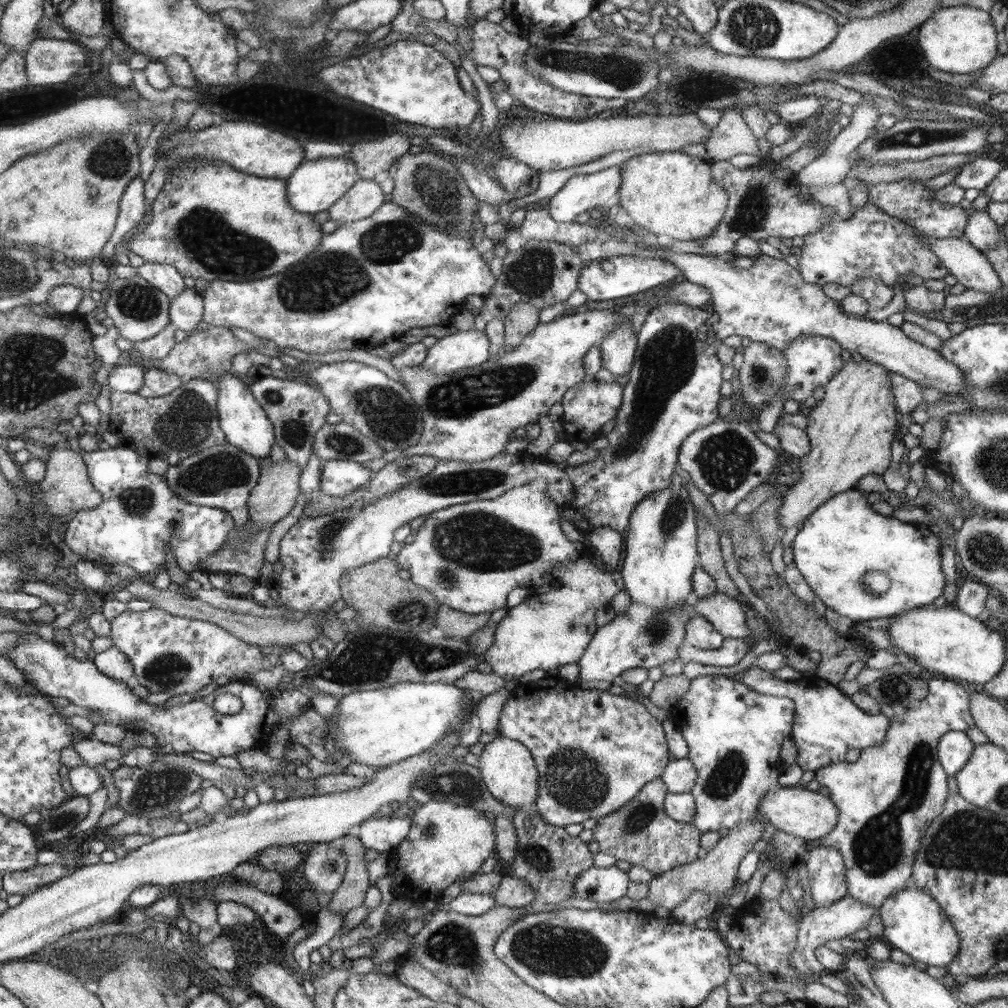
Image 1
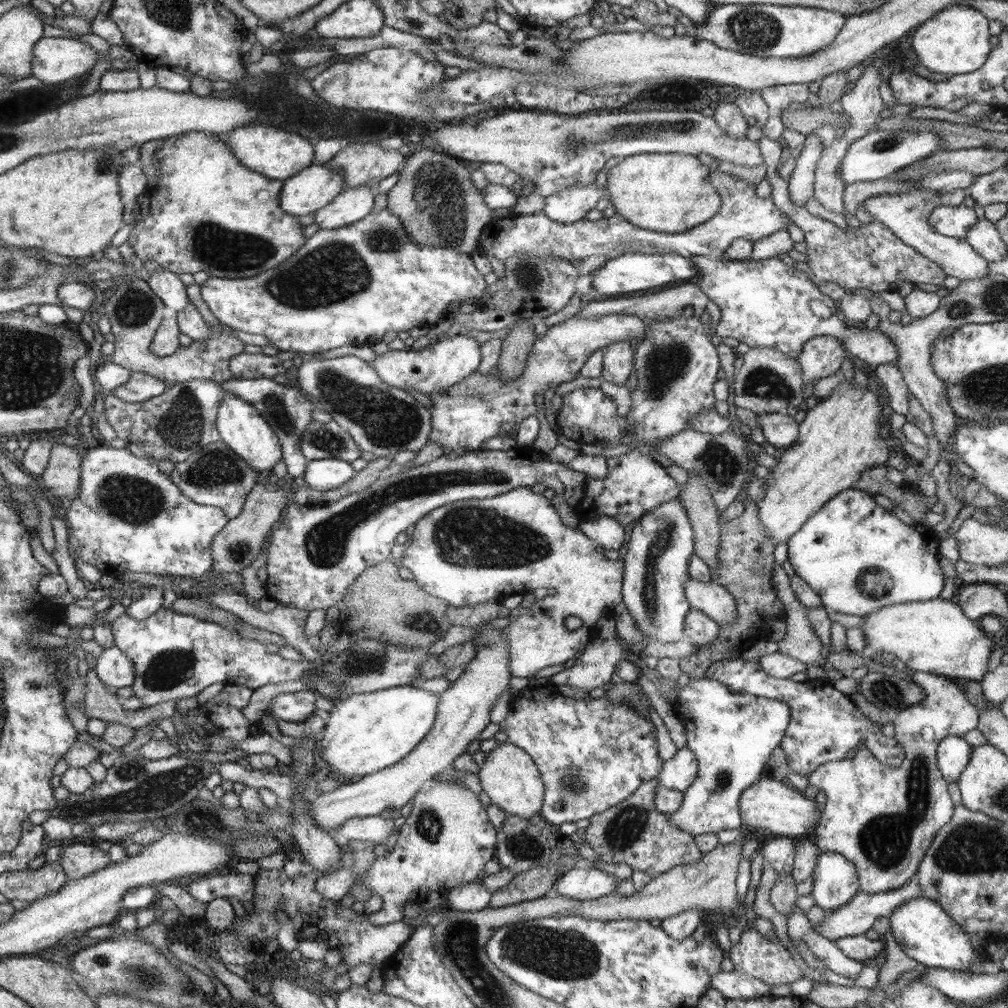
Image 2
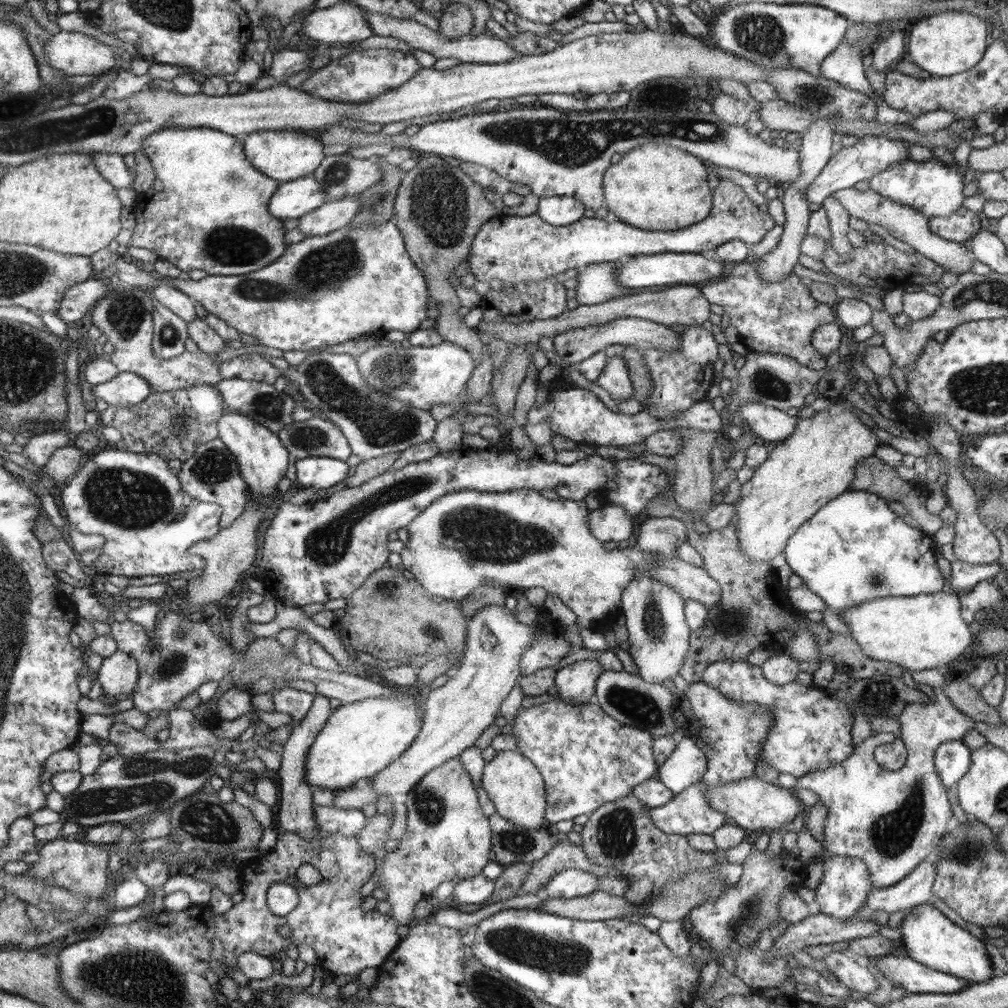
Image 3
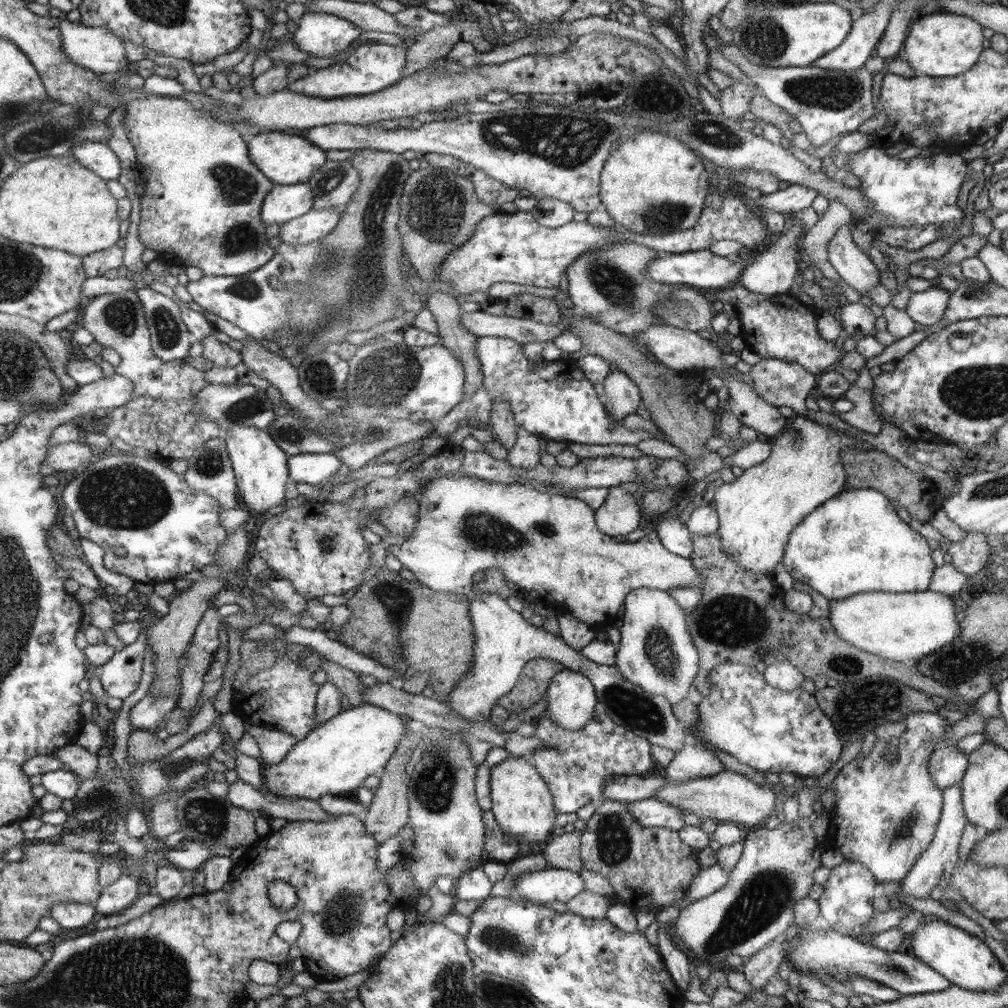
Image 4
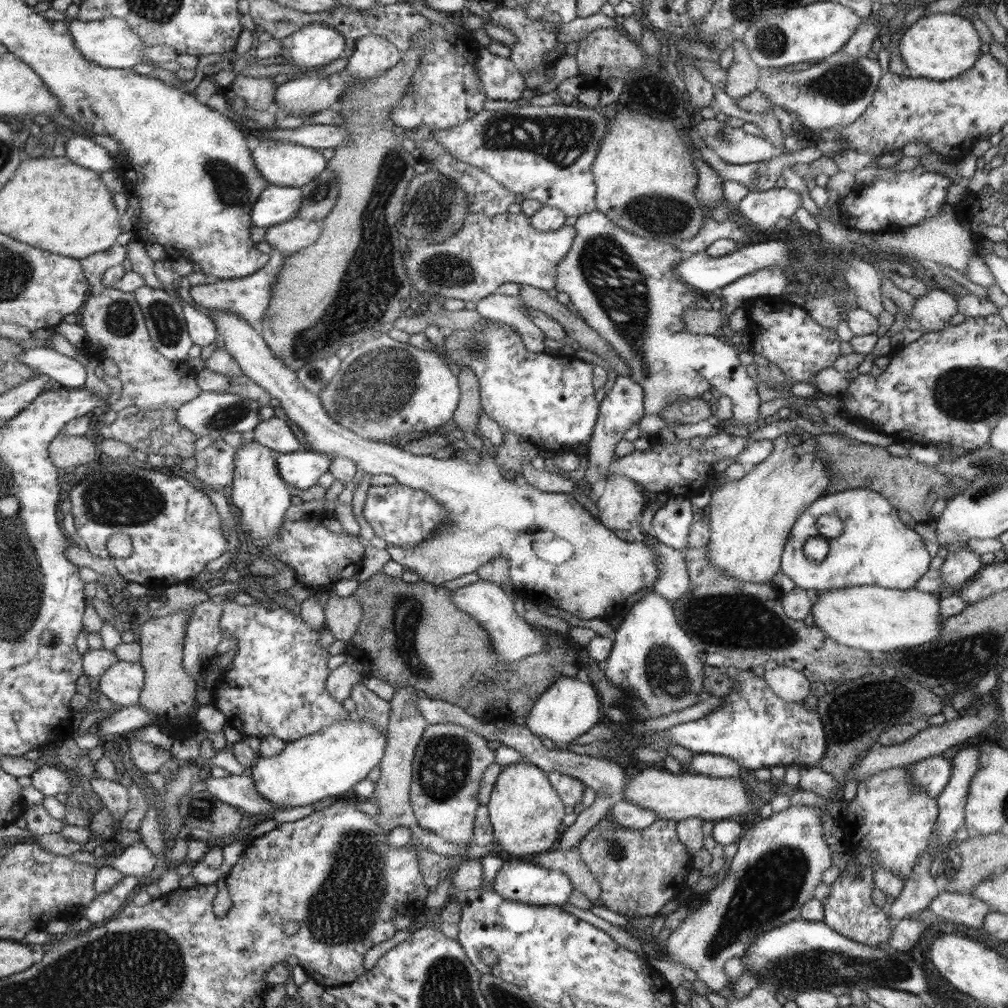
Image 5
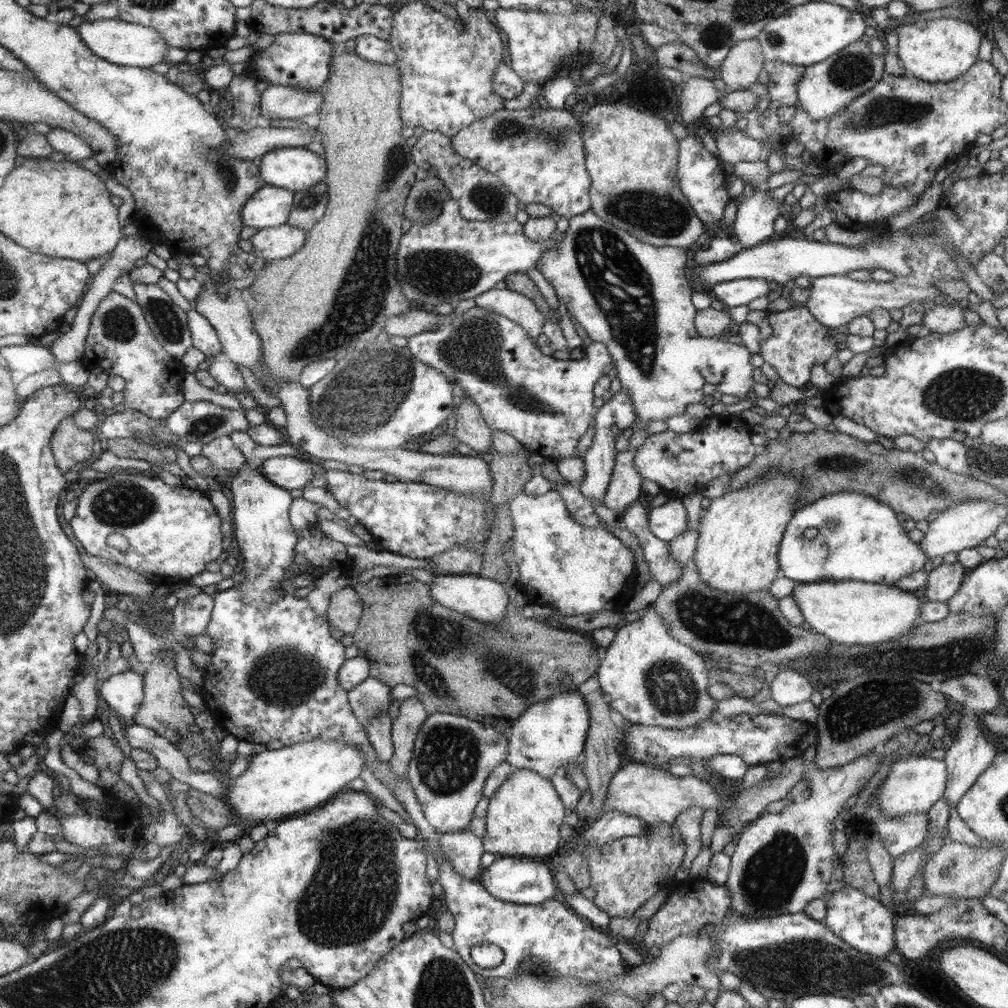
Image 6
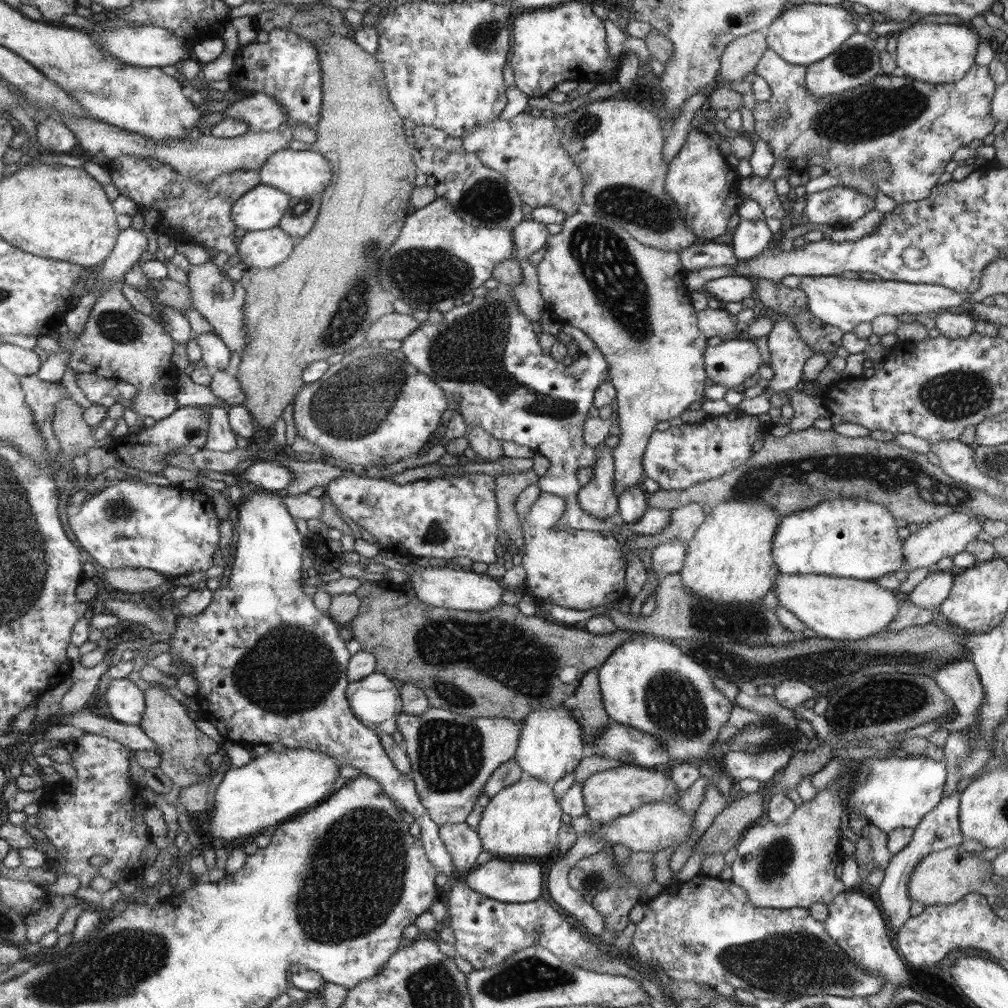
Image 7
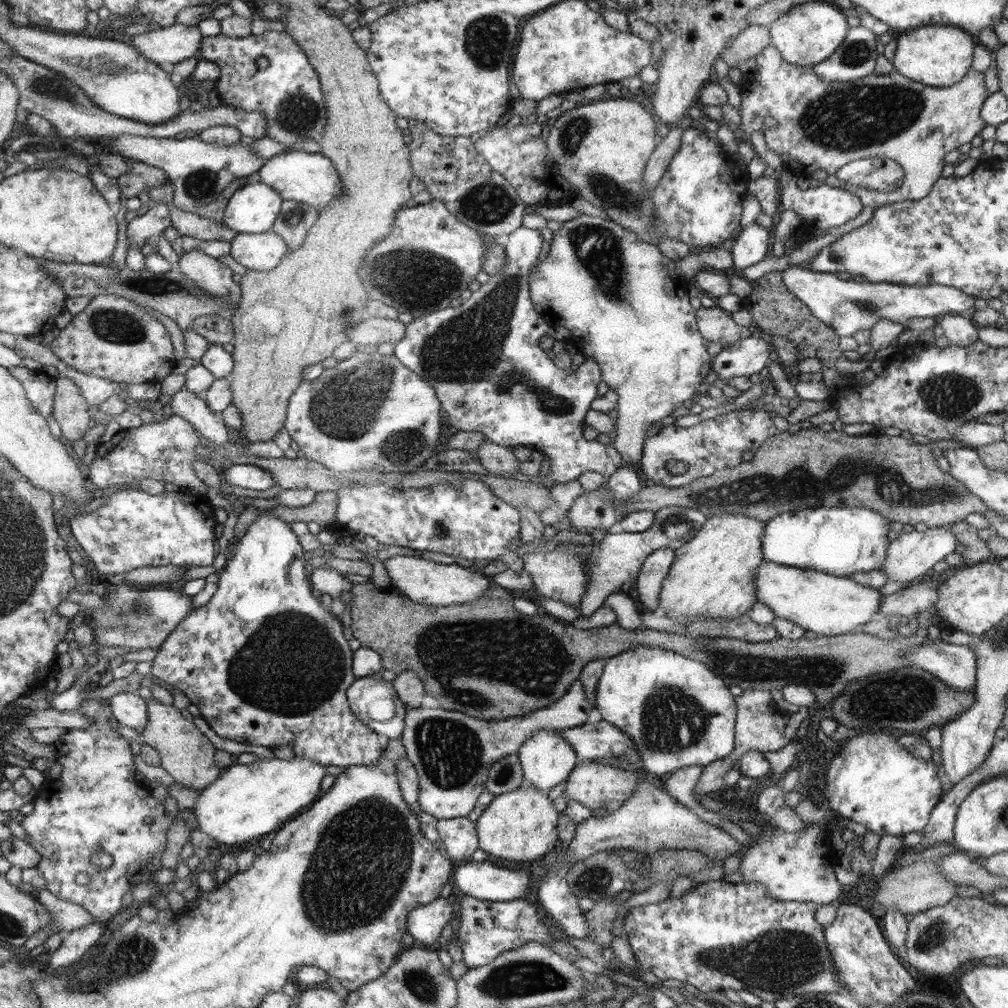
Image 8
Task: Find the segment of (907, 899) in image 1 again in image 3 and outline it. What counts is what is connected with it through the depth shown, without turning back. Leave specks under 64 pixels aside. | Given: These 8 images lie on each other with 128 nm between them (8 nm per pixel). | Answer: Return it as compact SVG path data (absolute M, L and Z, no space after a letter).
M932 902L923 903L920 906L912 908L906 914L902 926L900 926L900 932L902 934L900 942L906 948L907 956L911 957L914 961L919 961L920 964L928 965L928 968L948 973L959 979L966 979L970 983L983 983L994 976L993 966L984 941L967 932L964 928L960 928L952 920L949 920L938 908L935 908Z

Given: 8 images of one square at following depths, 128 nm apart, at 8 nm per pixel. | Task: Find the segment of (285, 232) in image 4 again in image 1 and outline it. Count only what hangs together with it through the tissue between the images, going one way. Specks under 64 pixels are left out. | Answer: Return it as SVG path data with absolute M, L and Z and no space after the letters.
M359 179L339 203L328 208L329 220L337 220L341 225L368 218L385 204L386 198L380 183Z

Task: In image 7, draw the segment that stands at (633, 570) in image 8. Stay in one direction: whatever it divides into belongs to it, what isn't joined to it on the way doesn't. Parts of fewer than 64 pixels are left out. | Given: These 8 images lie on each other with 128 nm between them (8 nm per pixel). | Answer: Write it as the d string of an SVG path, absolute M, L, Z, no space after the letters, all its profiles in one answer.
M688 503L670 511L670 522L659 534L638 536L636 542L630 540L634 553L642 560L642 549L654 549L670 540L690 541L701 524L704 523L707 513L705 508L696 503Z

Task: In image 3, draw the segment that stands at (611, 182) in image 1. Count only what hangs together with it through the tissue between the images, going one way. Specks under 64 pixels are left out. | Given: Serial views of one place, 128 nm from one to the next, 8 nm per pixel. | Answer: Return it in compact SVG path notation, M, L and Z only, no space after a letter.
M548 197L539 200L536 214L556 226L568 226L584 217L584 204L576 197Z

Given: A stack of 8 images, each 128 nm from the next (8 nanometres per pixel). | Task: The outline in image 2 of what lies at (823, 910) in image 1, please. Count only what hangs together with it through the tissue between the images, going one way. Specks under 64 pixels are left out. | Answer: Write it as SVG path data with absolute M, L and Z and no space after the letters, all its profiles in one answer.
M917 875L915 879L910 883L907 883L903 888L897 889L893 892L884 892L881 894L865 894L860 891L855 899L851 903L846 904L842 908L838 908L834 912L827 912L829 916L826 916L819 926L817 926L817 933L822 935L827 940L837 942L840 938L846 936L856 936L868 932L872 929L875 921L881 917L890 917L898 906L902 906L904 902L913 900L914 898L920 898L920 888L917 881Z

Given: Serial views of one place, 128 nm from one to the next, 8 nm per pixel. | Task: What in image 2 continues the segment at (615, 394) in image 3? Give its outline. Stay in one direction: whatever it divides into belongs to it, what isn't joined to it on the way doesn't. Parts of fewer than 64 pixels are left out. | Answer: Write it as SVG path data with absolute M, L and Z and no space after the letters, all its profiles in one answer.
M620 341L608 346L604 350L601 380L626 386L626 382L635 368L632 349L630 341Z

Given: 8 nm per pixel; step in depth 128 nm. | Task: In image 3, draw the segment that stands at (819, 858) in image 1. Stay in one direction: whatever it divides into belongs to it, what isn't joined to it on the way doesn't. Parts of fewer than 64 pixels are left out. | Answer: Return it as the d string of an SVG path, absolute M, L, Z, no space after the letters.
M826 856L822 859L824 863L824 876L816 893L815 902L820 905L820 913L846 921L856 917L866 907L867 897L873 889L871 884L870 870L867 863L860 859L848 858L847 856Z

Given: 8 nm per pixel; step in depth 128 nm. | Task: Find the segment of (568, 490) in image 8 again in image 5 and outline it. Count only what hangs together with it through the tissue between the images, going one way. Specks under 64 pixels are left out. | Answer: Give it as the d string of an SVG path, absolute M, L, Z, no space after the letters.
M222 310L208 311L217 332L224 336L224 350L232 355L248 378L254 379L270 397L280 401L281 414L301 435L309 450L324 453L332 459L350 458L366 474L393 476L397 483L427 492L440 504L444 504L444 508L448 510L448 520L426 543L411 550L392 546L385 548L392 559L403 564L406 570L416 572L422 581L433 585L444 584L464 574L472 574L483 564L493 561L498 556L504 556L509 561L513 591L518 592L526 600L548 601L552 606L566 610L582 620L601 618L609 621L621 617L628 596L642 588L654 586L659 578L659 564L656 563L659 556L649 542L639 538L634 542L620 540L614 531L603 525L578 503L571 493L542 492L542 489L534 488L521 480L507 480L500 474L499 465L490 453L485 453L478 465L454 458L454 454L448 460L438 460L432 455L410 454L396 446L396 443L365 440L352 430L337 424L324 409L319 396L312 394L299 381L298 372L288 368L288 365L272 352L270 345L263 339L263 333L256 330L254 325L248 324L244 316Z

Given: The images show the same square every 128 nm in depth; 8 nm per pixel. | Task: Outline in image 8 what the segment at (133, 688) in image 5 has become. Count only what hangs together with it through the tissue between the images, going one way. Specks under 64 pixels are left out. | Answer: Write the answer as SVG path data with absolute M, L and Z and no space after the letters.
M120 692L109 700L113 723L130 727L140 734L144 732L148 723L148 710L145 700L138 692Z

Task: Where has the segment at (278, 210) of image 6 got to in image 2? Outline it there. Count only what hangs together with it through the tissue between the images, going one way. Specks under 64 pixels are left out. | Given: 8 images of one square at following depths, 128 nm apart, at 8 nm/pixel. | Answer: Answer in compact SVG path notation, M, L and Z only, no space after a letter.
M322 163L283 180L280 207L292 216L306 216L331 204L345 189L343 172Z

